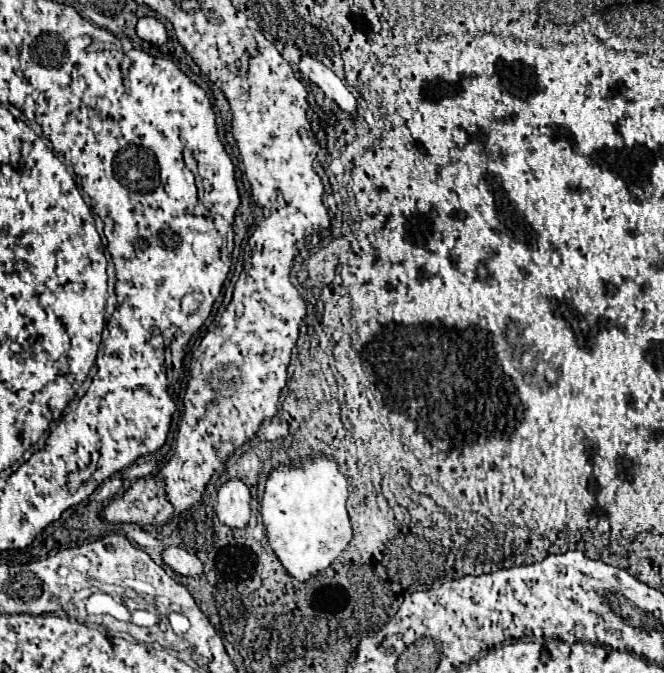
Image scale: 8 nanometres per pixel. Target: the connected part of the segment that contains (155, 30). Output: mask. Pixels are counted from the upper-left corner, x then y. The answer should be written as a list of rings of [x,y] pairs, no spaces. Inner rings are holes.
[[[141,18],[137,22],[137,36],[145,42],[151,42],[151,44],[165,44],[167,42],[167,30],[163,26],[163,22],[159,22],[157,18]]]

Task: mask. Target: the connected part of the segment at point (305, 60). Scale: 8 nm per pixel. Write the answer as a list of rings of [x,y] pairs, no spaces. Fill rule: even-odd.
[[[303,56],[299,62],[299,70],[303,78],[307,78],[311,84],[317,84],[327,98],[331,98],[345,114],[351,118],[357,118],[357,100],[355,96],[347,90],[343,80],[339,80],[323,62],[311,56]]]

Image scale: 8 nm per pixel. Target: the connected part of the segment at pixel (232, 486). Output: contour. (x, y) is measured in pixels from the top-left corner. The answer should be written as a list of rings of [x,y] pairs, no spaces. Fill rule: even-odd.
[[[227,480],[219,488],[217,496],[217,518],[221,524],[229,528],[243,528],[249,522],[251,514],[251,494],[249,488],[241,480]]]

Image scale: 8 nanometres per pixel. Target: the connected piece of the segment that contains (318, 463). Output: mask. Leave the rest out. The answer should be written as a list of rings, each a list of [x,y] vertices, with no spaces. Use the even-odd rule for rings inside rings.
[[[329,458],[307,460],[301,468],[279,464],[267,478],[261,498],[261,518],[267,540],[285,572],[299,582],[309,582],[347,548],[351,540],[351,522],[345,510],[347,480]]]

